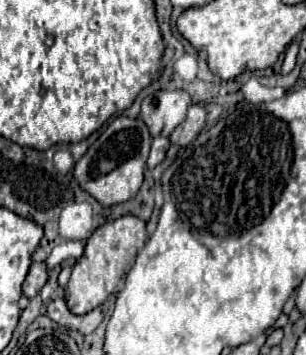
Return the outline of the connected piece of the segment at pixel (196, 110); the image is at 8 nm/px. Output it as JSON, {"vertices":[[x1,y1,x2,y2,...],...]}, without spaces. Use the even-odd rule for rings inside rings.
{"vertices":[[191,105,185,121,179,123,177,129,171,133,171,137,169,137,171,143,177,143,181,147,189,145,199,135,199,131,205,127,205,121,207,121,205,107,203,105]]}

